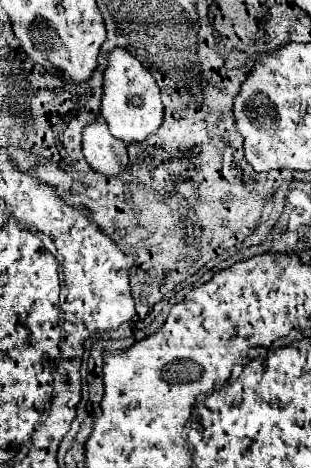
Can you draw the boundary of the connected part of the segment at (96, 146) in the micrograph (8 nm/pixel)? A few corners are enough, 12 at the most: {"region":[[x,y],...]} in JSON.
{"region":[[101,118],[85,126],[83,154],[103,176],[119,176],[127,148]]}

